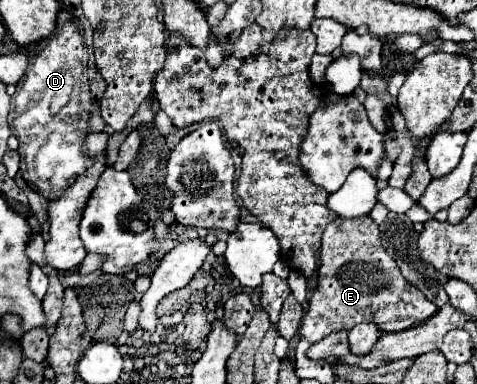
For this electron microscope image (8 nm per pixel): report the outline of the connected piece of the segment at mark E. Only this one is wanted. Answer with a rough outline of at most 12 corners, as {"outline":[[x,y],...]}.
{"outline":[[369,215],[323,233],[299,337],[437,313],[381,245]]}

